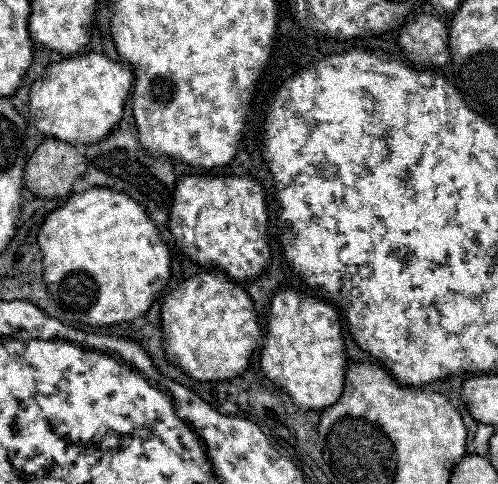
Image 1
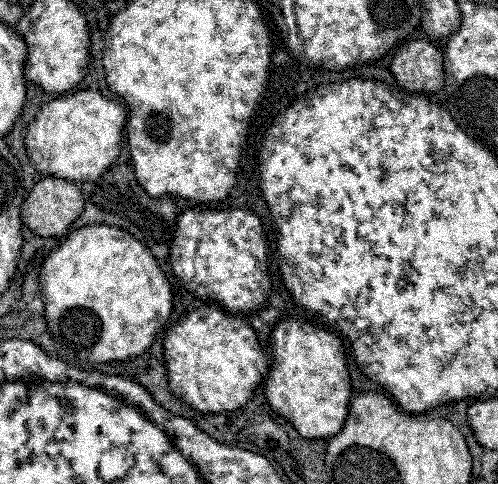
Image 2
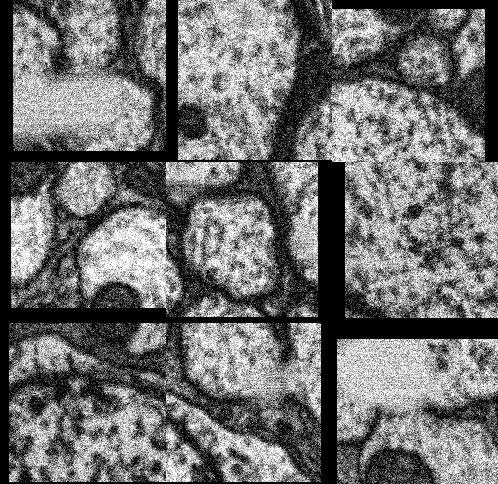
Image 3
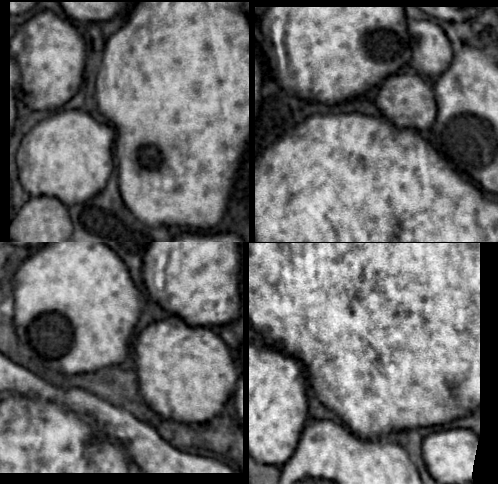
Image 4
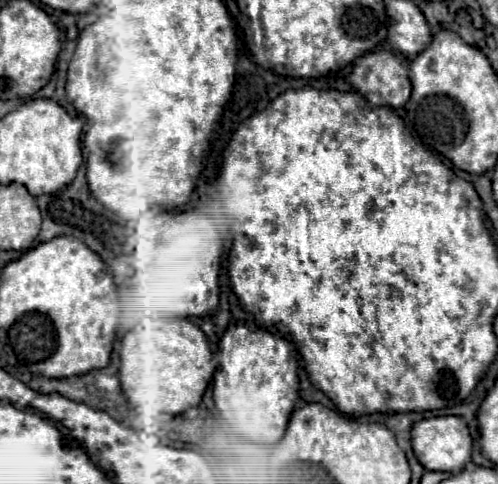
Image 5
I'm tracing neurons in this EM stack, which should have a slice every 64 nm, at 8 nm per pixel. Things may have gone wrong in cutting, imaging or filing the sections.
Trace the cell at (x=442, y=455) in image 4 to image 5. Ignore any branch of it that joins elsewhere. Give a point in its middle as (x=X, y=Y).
(x=443, y=443)

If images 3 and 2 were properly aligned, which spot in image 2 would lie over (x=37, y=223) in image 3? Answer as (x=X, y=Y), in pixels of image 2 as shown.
(x=4, y=242)

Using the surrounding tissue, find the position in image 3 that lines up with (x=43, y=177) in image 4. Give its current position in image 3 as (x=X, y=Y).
(x=87, y=141)

